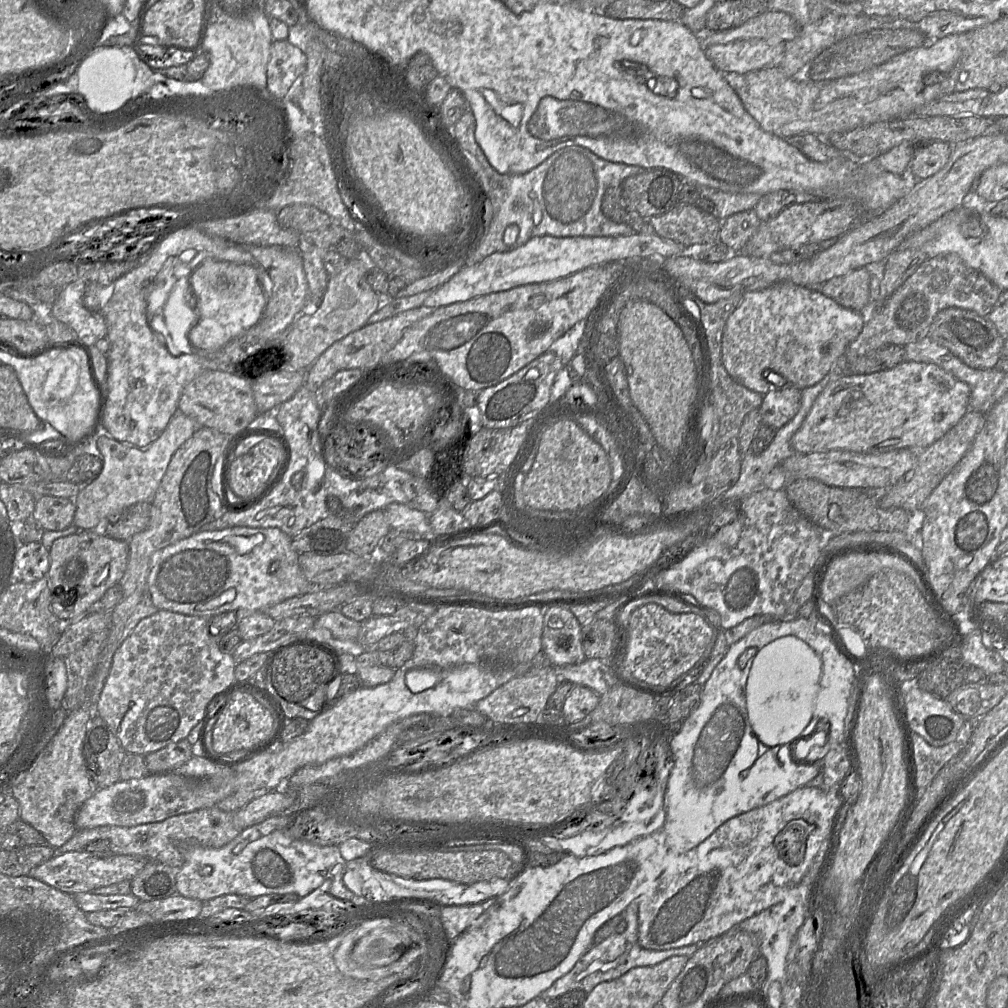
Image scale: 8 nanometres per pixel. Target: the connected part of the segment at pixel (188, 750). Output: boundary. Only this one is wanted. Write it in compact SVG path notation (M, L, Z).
M185 739L144 756L148 774L172 772L193 757L192 745Z

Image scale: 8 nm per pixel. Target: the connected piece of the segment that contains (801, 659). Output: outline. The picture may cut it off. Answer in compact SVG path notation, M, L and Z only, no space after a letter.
M784 636L760 649L748 675L745 697L748 719L758 739L767 746L791 743L813 718L823 662L803 640Z

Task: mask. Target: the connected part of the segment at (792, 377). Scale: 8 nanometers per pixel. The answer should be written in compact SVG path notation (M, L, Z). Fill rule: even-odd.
M782 282L744 293L723 330L722 362L730 376L761 395L787 386L803 390L831 371L864 323L860 311L842 307L819 290Z

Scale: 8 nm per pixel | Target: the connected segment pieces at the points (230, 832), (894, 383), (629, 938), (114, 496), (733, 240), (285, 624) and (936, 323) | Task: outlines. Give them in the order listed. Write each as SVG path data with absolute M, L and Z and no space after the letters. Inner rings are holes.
M213 806L171 816L160 822L130 827L105 825L76 830L65 844L56 849L56 853L88 852L98 857L128 855L148 862L160 862L180 868L186 861L188 849L223 847L237 837L242 830L235 824L235 812L222 811L217 806Z
M903 361L892 369L872 374L845 374L832 379L815 400L791 439L795 453L831 450L882 453L899 449L925 449L951 430L969 411L970 387L936 364Z
M641 897L632 900L622 912L627 921L627 927L622 933L614 933L599 944L592 946L567 974L557 979L539 997L544 1000L548 997L560 996L571 990L592 991L599 983L619 978L634 967L653 966L673 956L690 957L701 948L698 944L666 950L650 950L641 947L638 943L638 909L640 902Z
M177 409L162 434L146 448L119 442L111 436L100 437L97 448L103 458L103 469L90 484L81 486L74 499L76 511L72 525L99 530L108 516L139 502L151 502L173 455L192 437L197 427L194 419Z
M753 209L733 214L721 220L719 241L733 253L741 252L761 223Z
M310 615L293 616L276 621L266 634L241 641L232 653L235 663L240 663L258 653L269 654L273 650L307 636L317 617Z
M950 307L938 312L934 318L928 337L948 349L966 365L974 369L993 369L1002 358L1003 337L988 317L976 312L957 307Z

